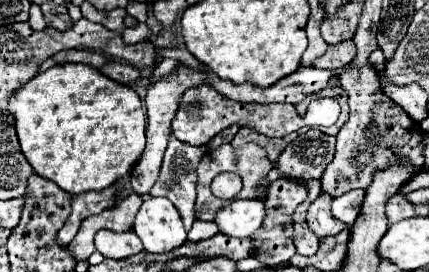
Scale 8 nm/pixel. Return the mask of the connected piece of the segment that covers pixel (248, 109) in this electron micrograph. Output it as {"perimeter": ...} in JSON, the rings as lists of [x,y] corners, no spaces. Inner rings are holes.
{"perimeter":[[[198,86],[192,88],[190,92],[184,94],[182,98],[182,106],[172,122],[172,132],[180,142],[188,142],[192,146],[204,146],[208,144],[220,130],[232,126],[232,124],[240,124],[240,126],[250,126],[254,130],[258,130],[264,136],[270,138],[284,138],[290,132],[300,130],[304,124],[304,120],[298,116],[296,108],[290,104],[244,104],[244,102],[234,102],[222,94],[218,94],[212,86]],[[192,104],[200,104],[200,114],[194,118],[188,114],[188,108]]]}

